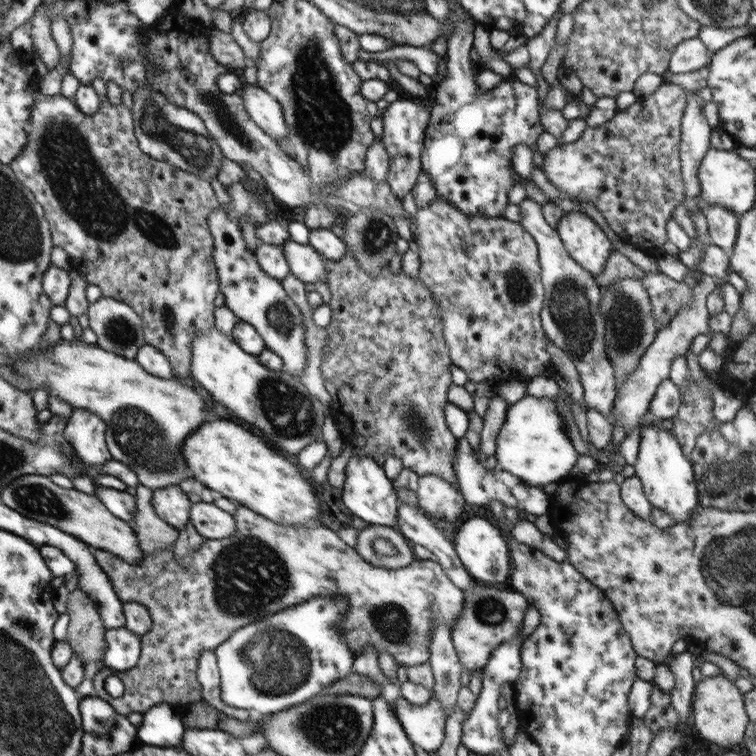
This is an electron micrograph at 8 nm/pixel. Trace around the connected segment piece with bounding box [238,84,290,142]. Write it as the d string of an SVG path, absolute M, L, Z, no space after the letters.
M245 85L238 90L250 118L276 142L286 140L290 129L284 120L281 104L263 88Z

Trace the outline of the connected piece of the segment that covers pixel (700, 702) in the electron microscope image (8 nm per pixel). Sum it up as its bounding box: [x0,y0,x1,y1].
[691,675,749,750]

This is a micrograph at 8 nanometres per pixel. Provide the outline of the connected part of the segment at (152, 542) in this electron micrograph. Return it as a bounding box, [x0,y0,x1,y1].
[132,484,179,560]

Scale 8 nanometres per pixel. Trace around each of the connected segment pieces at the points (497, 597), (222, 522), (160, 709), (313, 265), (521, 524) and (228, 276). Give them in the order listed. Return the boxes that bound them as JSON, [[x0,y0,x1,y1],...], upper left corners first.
[[450,586,529,670],[190,499,237,540],[137,703,185,747],[281,239,327,283],[511,518,569,562],[208,181,308,378]]

